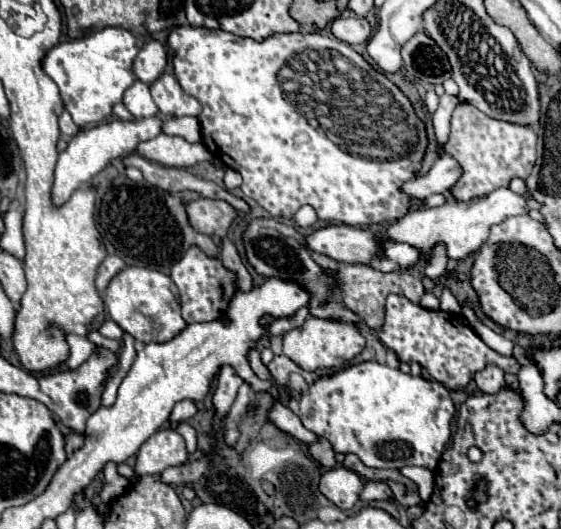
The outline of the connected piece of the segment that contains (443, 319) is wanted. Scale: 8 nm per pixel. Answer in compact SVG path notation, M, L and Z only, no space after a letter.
M389 295L385 303L385 325L379 329L379 339L385 347L393 349L397 357L405 363L417 361L427 369L431 379L437 379L451 391L469 385L473 375L485 369L489 363L501 367L507 373L517 373L521 365L509 355L501 355L469 327L459 315L445 311L429 311L417 303L411 303L405 295Z

